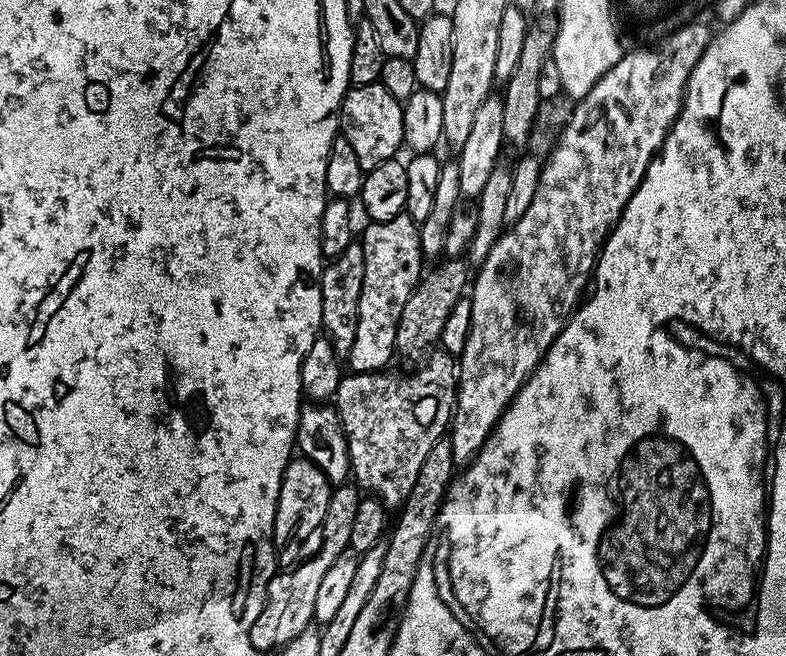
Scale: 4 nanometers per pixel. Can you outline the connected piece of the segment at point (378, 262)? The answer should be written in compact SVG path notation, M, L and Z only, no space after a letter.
M407 211L386 222L372 222L367 226L362 237L366 274L362 278L362 298L358 302L358 334L354 334L354 346L350 346L346 357L347 367L349 364L352 372L378 372L391 365L388 363L394 360L402 306L406 306L406 298L410 298L419 284L426 264L420 248L420 229Z

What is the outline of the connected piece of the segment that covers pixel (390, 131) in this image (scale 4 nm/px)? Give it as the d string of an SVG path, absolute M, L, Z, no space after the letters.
M358 84L349 87L340 106L342 135L354 146L358 166L364 173L374 170L382 162L393 159L404 144L404 106L395 100L381 84Z

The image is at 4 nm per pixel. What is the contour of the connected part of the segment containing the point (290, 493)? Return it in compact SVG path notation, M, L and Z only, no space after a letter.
M303 458L289 460L282 474L282 486L278 494L278 506L272 527L272 545L276 547L281 565L291 566L297 563L304 540L310 539L311 536L313 539L317 535L322 518L326 518L326 506L332 497L332 489L333 485L329 484L322 470L314 466L314 462Z

